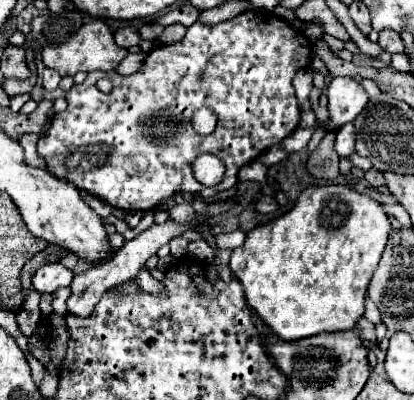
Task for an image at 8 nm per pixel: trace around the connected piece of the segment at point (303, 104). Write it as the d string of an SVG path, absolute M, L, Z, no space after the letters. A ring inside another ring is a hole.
M309 69L299 71L297 77L293 77L293 87L295 87L295 93L297 93L299 107L301 107L303 111L309 111L309 109L311 109L309 93L311 93L311 89L313 89L313 71L309 71Z

